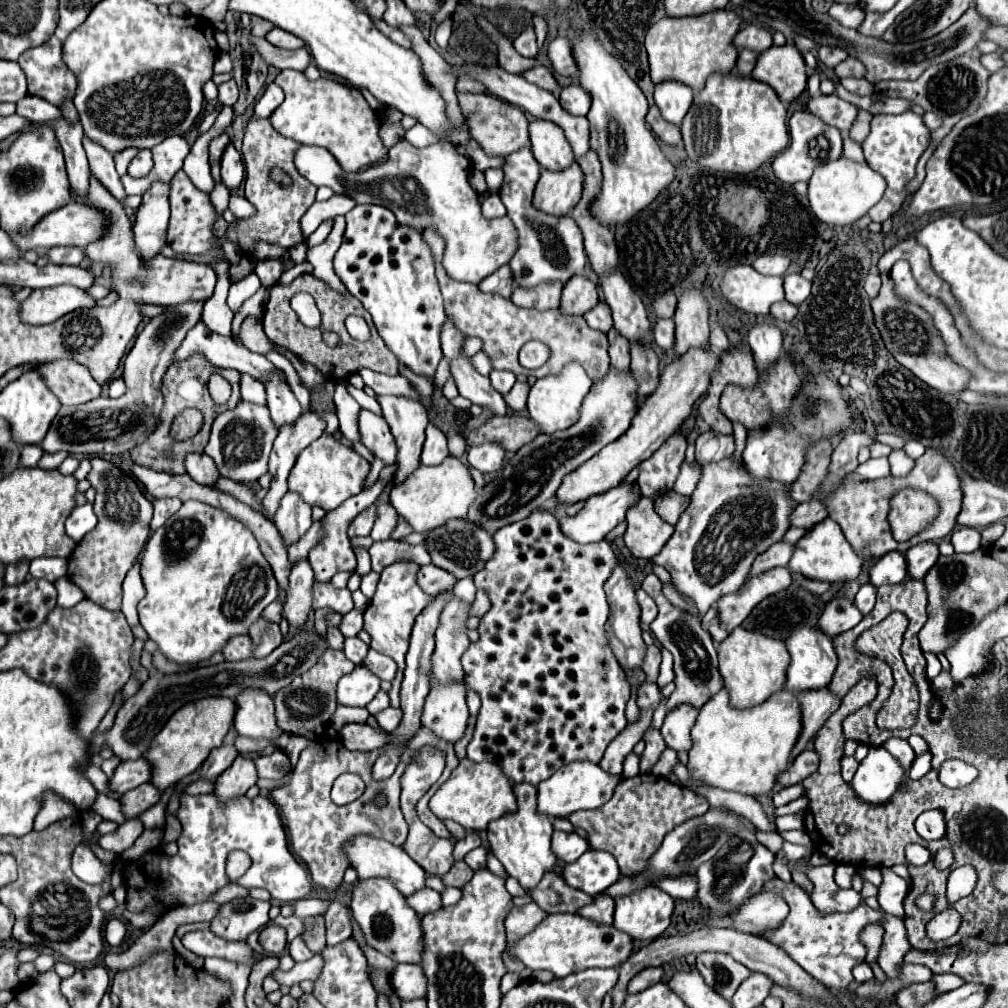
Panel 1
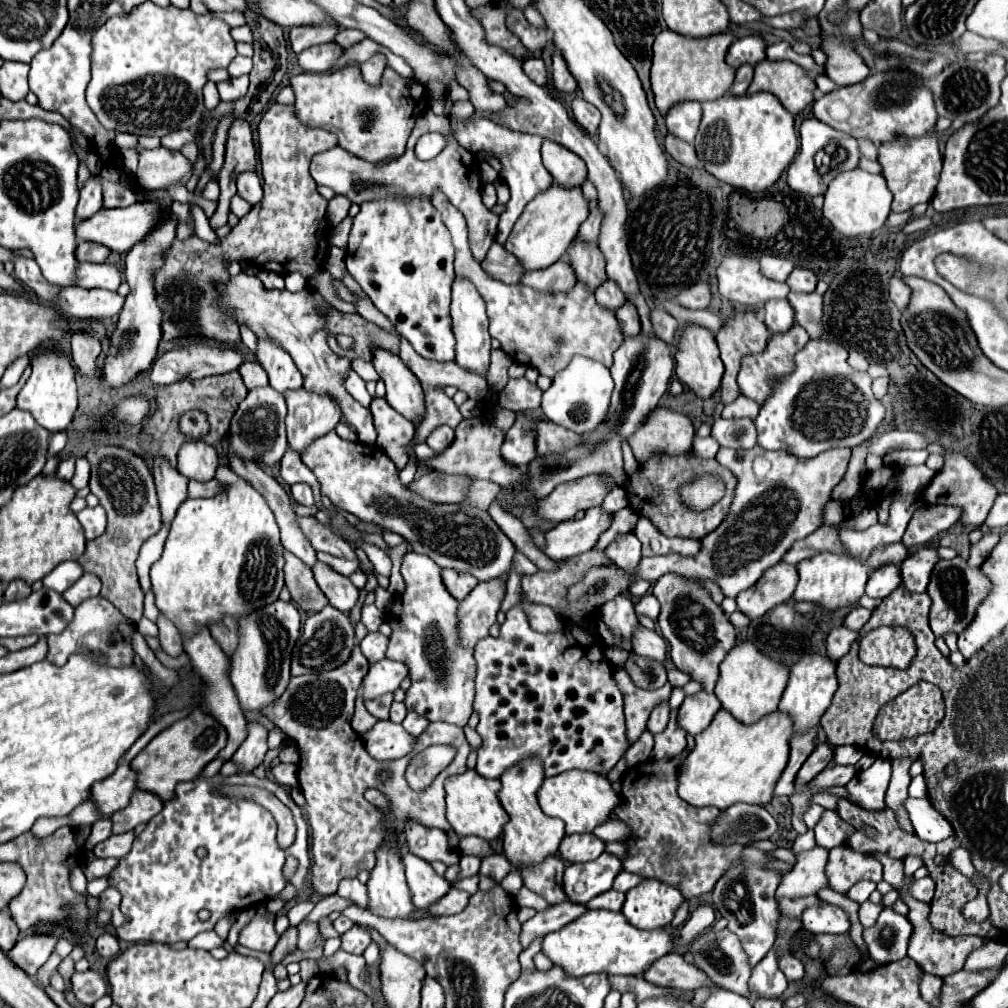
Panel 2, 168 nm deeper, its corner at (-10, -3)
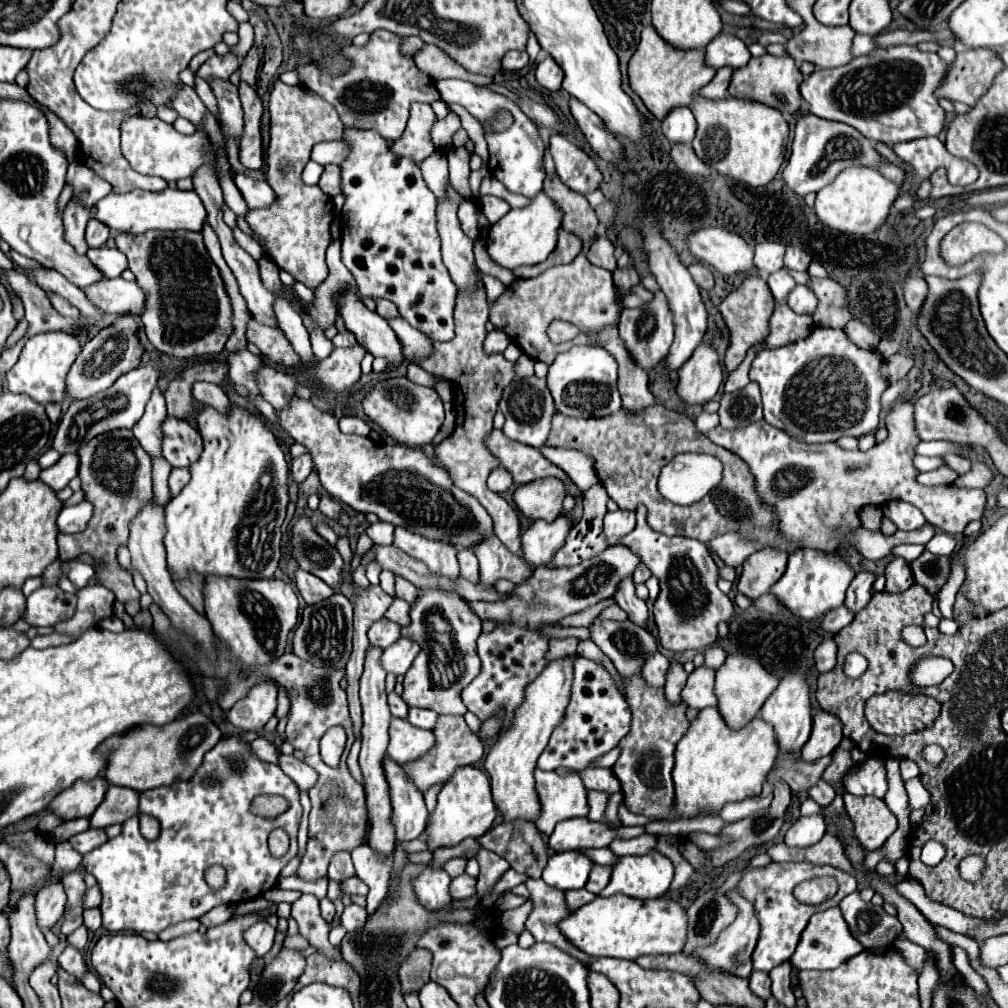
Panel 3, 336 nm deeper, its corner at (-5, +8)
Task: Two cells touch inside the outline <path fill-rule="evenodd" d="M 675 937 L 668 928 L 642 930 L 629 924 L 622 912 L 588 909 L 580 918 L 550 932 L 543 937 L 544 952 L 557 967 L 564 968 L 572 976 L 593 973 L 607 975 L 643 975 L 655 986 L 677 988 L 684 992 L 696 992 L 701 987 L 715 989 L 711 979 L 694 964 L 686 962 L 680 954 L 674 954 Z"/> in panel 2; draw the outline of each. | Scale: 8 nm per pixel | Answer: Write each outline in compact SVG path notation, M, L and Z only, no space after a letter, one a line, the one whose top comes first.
M588 909L580 918L576 918L570 924L550 932L543 937L543 946L541 952L544 952L557 967L564 968L565 972L572 976L585 976L593 973L603 973L607 975L643 975L654 961L662 956L674 952L675 937L668 928L657 928L651 930L642 930L629 924L622 912L606 911L603 909Z
M667 954L654 961L643 977L655 986L677 988L684 992L696 992L701 987L715 989L711 979L694 964L686 962L680 954Z

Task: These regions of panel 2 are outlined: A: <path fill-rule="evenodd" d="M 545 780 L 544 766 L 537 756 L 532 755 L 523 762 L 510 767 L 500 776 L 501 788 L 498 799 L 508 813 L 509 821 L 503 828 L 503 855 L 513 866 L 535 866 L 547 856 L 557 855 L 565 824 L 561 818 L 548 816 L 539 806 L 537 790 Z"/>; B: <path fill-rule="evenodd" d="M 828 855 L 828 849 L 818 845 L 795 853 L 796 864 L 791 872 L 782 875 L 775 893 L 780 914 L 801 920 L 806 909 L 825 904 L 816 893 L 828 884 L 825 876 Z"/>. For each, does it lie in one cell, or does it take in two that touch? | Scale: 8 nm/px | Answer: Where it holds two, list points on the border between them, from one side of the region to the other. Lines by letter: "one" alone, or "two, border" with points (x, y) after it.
A: one
B: two, border (815, 895), (809, 894), (797, 898), (780, 898), (778, 900)

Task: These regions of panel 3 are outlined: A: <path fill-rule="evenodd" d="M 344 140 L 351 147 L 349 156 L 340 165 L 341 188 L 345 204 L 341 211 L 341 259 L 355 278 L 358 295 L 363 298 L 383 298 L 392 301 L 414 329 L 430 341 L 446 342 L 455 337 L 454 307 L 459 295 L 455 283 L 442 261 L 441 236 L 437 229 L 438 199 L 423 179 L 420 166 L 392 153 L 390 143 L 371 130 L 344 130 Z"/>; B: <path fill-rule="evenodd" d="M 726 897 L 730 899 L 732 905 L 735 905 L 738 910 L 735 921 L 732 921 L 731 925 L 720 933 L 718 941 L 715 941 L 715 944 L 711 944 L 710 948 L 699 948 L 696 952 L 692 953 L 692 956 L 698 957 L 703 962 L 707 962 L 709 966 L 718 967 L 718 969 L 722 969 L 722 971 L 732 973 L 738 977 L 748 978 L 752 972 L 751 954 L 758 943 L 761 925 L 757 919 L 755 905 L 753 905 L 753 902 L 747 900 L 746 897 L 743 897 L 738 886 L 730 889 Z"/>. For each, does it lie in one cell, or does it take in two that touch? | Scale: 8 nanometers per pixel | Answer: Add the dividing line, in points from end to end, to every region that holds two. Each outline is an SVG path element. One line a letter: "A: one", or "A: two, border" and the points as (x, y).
A: one
B: one

